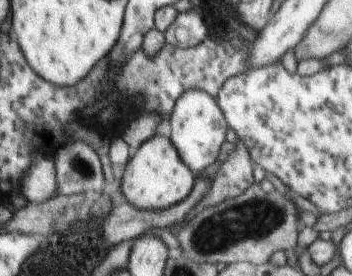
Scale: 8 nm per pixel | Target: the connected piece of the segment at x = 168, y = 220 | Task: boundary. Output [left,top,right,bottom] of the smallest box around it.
[102,175,213,245]

